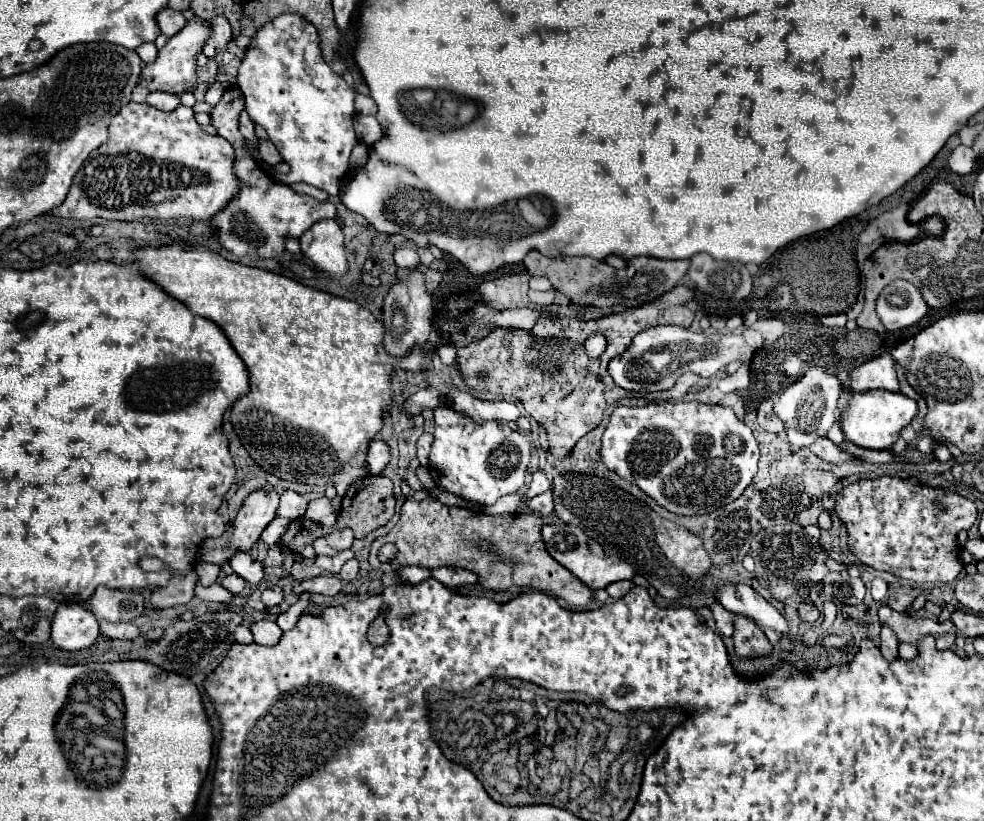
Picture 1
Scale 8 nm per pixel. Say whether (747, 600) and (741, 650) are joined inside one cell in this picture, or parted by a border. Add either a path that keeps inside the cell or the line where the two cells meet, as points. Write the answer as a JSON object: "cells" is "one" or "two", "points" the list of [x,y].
{"cells":"two","points":[[734,615],[751,618],[755,625],[758,625],[759,629],[763,630],[763,633],[773,646]]}

